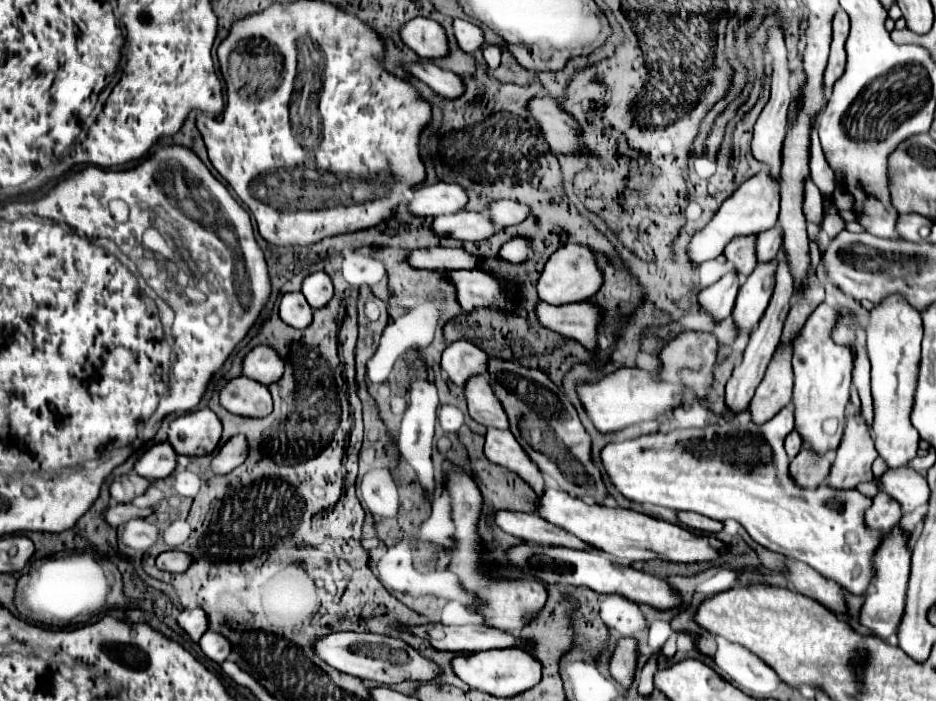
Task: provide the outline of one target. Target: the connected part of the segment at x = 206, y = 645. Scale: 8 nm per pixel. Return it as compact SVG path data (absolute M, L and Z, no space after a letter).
M207 631L201 641L199 641L203 653L217 661L217 663L223 663L227 659L227 655L231 653L231 643L221 635L221 633L215 633L215 631Z

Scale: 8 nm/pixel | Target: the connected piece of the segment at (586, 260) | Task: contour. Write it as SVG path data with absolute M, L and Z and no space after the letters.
M565 243L549 257L541 273L537 291L539 291L541 301L545 303L565 305L565 303L575 303L575 301L587 301L601 289L601 285L603 285L603 271L591 247L579 245L579 243Z

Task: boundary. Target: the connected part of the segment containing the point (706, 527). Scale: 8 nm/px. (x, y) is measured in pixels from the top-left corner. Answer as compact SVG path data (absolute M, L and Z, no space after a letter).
M679 513L679 519L687 527L697 529L697 531L703 531L703 533L719 533L723 529L723 523L721 521L713 521L709 517L697 515L697 513Z

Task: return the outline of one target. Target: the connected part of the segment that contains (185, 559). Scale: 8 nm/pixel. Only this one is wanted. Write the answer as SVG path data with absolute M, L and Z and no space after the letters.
M167 551L167 553L161 553L157 557L157 567L163 569L163 571L169 571L169 573L185 573L193 563L193 557L185 551Z

